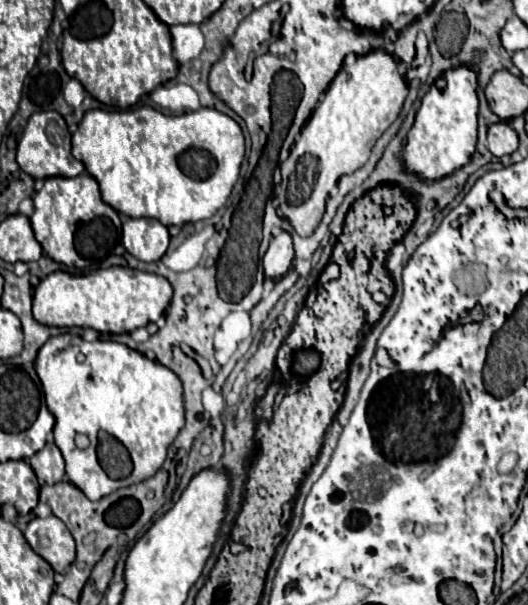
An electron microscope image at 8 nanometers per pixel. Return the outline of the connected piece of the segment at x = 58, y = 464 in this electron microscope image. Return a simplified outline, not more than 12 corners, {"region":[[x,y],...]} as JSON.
{"region":[[55,442],[29,460],[39,485],[65,477],[65,462]]}

